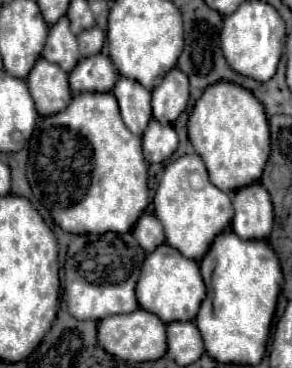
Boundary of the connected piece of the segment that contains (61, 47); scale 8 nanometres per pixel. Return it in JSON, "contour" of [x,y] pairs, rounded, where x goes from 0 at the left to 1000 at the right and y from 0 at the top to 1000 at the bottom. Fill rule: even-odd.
{"contour":[[[212,46],[199,63],[185,63],[164,79],[164,106],[158,106],[144,155],[158,155],[164,166],[185,166],[226,193],[240,193],[267,171],[274,144],[260,122],[260,95],[240,84],[233,46]]]}

